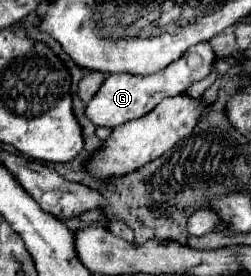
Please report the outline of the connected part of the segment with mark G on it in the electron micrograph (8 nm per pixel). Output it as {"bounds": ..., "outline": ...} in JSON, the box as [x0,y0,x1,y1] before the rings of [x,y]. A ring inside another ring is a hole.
{"bounds":[84,42,212,128],"outline":[[[208,42],[196,44],[182,58],[178,58],[178,62],[174,62],[172,66],[168,66],[162,72],[156,72],[152,76],[134,76],[134,74],[106,76],[106,80],[102,82],[96,96],[86,104],[84,114],[94,126],[108,126],[108,128],[120,126],[128,120],[136,120],[136,118],[146,116],[148,112],[152,112],[160,104],[160,100],[180,94],[192,82],[204,80],[210,74],[210,70],[212,70],[210,44]]]}

